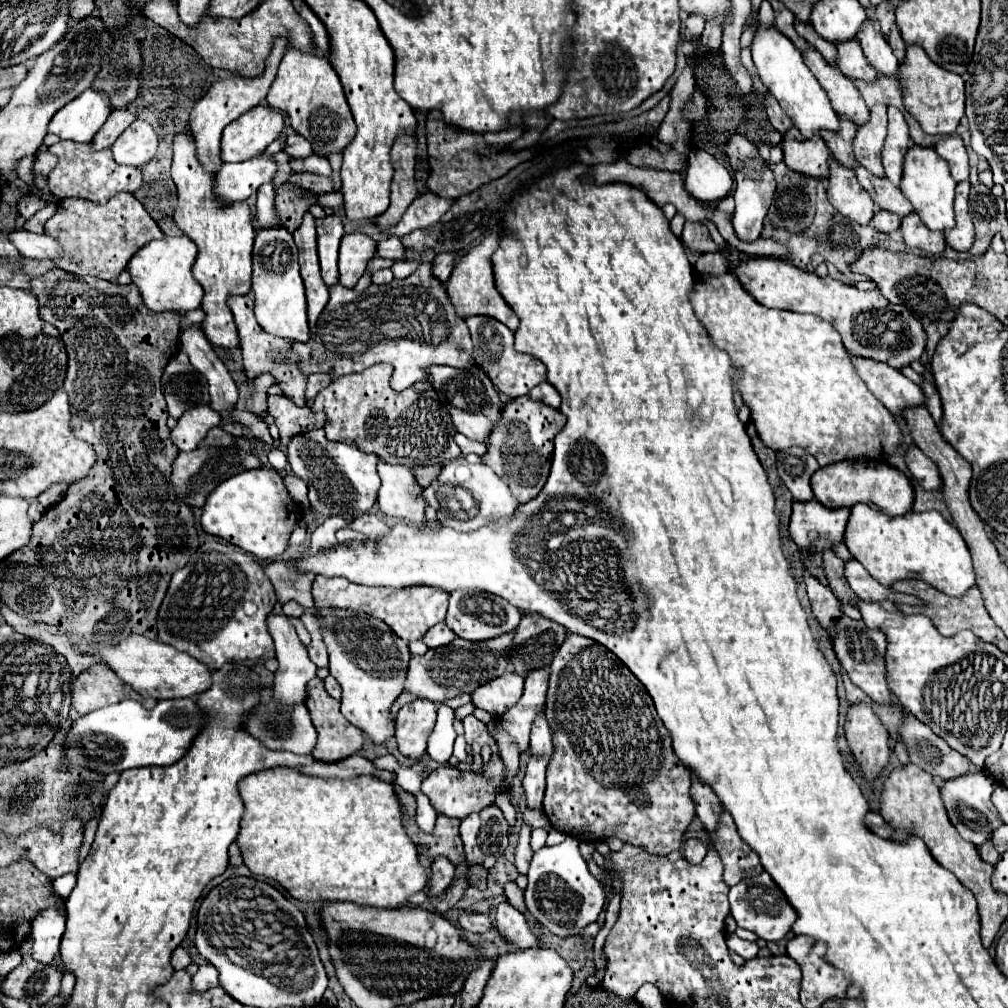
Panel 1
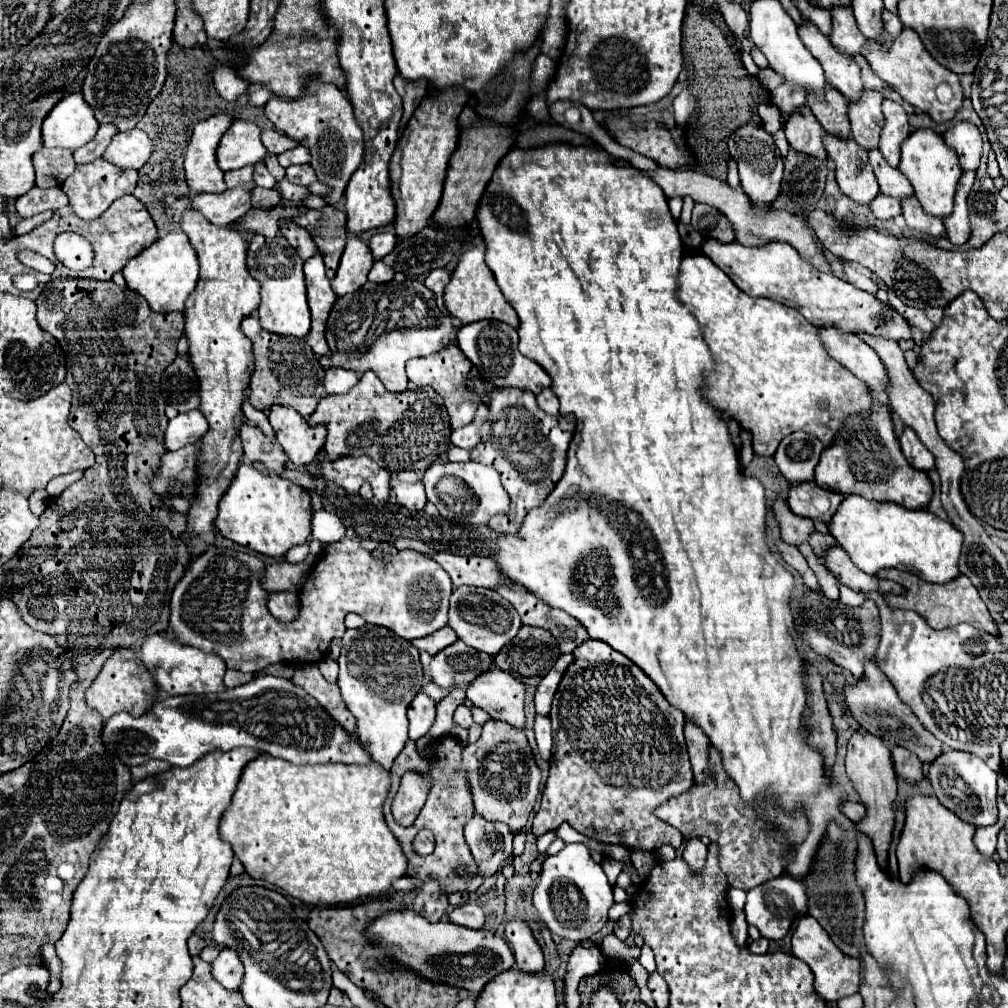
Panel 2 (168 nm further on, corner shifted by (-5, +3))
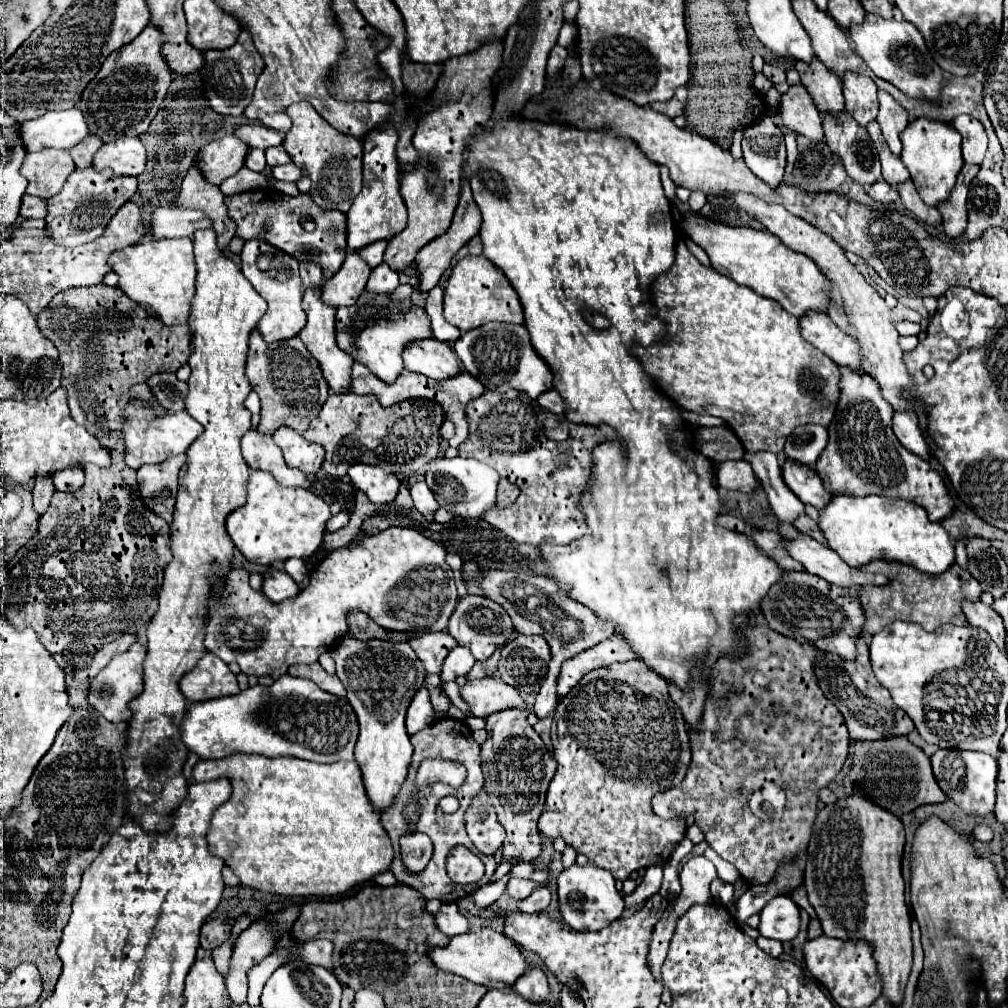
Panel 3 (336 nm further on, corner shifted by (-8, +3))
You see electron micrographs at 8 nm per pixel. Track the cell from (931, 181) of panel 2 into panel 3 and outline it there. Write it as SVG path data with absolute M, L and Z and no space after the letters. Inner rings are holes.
M914 118L906 130L900 136L902 140L902 162L910 170L910 176L914 180L914 186L920 194L920 198L928 206L936 206L938 202L946 200L950 196L956 176L964 164L962 160L962 138L958 130L952 124L944 124L940 120L930 120L930 118Z

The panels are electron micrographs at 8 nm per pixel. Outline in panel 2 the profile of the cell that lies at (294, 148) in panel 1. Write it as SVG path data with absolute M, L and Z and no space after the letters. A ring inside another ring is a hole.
M263 130L261 140L263 140L267 152L271 152L271 154L281 154L281 152L287 152L287 150L293 150L295 146L299 146L299 142L289 140L279 130Z

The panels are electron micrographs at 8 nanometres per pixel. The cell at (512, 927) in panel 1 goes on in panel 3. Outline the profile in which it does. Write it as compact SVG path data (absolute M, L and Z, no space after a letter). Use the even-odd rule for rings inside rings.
M530 968L524 976L518 978L514 988L522 998L530 1002L548 1002L548 982L540 968Z

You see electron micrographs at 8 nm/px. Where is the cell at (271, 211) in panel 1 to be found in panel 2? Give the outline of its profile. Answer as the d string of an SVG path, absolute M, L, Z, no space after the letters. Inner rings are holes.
M259 162L259 164L255 166L253 180L255 180L255 184L261 186L261 188L275 188L275 184L277 184L277 180L271 176L271 172L265 168L263 162Z

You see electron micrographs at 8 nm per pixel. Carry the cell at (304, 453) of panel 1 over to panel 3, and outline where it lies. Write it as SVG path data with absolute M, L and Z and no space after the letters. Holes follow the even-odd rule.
M354 464L348 470L348 476L350 476L354 488L364 492L376 504L392 502L402 486L402 482L398 480L396 474L384 472L382 468L368 466L368 464Z

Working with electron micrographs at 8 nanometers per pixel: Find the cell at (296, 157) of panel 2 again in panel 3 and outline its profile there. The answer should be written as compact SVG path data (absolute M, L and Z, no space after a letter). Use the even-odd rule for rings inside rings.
M274 146L266 150L266 162L268 166L276 166L276 164L284 164L284 162L292 162L290 156L286 154L284 146Z

